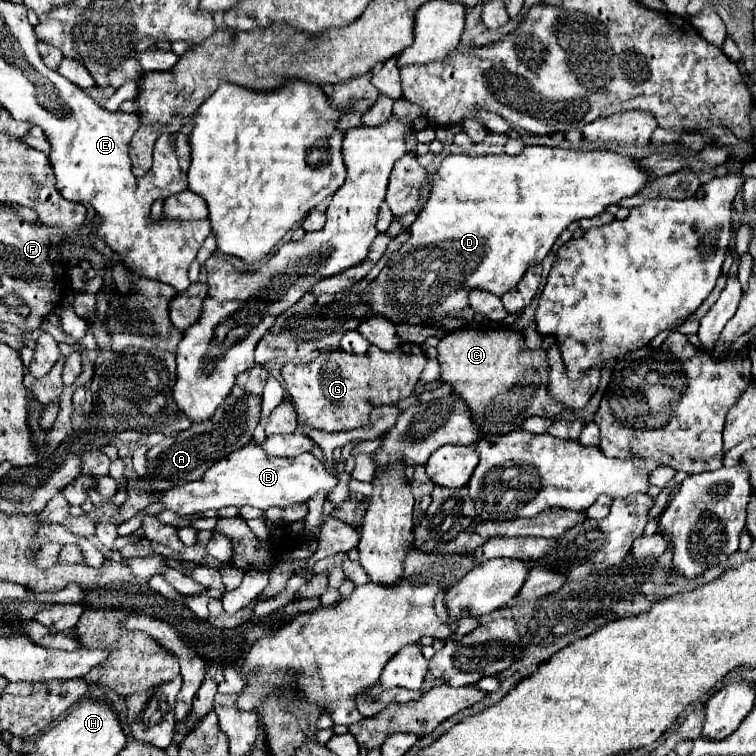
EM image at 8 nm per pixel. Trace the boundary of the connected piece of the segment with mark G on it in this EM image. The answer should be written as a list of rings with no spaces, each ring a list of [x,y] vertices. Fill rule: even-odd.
[[[370,345],[364,355],[354,355],[338,349],[332,351],[332,359],[320,355],[304,365],[286,363],[282,367],[282,377],[284,387],[296,405],[298,417],[306,423],[306,427],[338,433],[370,427],[370,411],[374,405],[392,405],[412,395],[424,365],[426,355],[418,345],[410,345],[410,353],[404,353],[400,349],[386,353],[375,345]]]

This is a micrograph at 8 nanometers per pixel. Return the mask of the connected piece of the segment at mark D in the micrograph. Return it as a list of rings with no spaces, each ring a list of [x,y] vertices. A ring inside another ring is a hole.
[[[526,145],[522,149],[520,155],[448,155],[434,179],[432,179],[432,193],[428,203],[424,205],[424,209],[418,213],[416,221],[408,227],[410,239],[400,247],[400,251],[390,255],[388,265],[380,271],[380,275],[376,277],[376,287],[374,291],[364,297],[364,301],[370,301],[370,307],[374,309],[374,313],[390,319],[392,323],[426,323],[426,321],[436,321],[436,315],[444,315],[456,309],[464,309],[468,305],[468,291],[470,289],[484,289],[490,291],[494,295],[502,295],[506,293],[510,287],[514,287],[522,275],[526,273],[528,267],[542,263],[542,259],[550,253],[554,241],[558,239],[558,235],[574,221],[580,221],[584,217],[596,217],[600,215],[608,205],[620,203],[622,199],[634,197],[638,191],[642,191],[646,187],[646,183],[652,179],[652,175],[640,165],[638,159],[622,155],[622,153],[614,153],[614,151],[606,151],[606,149],[596,149],[596,151],[586,151],[586,149],[562,149],[562,147],[542,147],[542,145]]]

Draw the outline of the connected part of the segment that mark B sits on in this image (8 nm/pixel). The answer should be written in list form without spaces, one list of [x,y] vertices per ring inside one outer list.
[[[246,445],[228,457],[214,463],[200,481],[186,483],[182,487],[174,487],[162,495],[162,503],[166,509],[172,509],[180,515],[192,515],[202,513],[208,509],[220,509],[220,507],[242,507],[250,505],[256,509],[270,509],[270,507],[292,507],[300,503],[308,503],[310,497],[316,495],[316,491],[334,491],[338,485],[338,479],[330,475],[324,469],[324,463],[316,459],[312,453],[302,453],[298,457],[270,457],[266,455],[260,445]]]

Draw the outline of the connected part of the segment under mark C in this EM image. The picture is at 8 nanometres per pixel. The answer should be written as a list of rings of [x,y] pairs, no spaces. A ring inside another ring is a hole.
[[[490,327],[490,329],[456,329],[440,339],[438,343],[438,361],[440,361],[440,379],[454,385],[454,393],[460,395],[472,409],[472,417],[482,433],[510,433],[520,427],[526,417],[556,417],[564,405],[556,401],[548,391],[550,363],[542,349],[528,349],[526,339],[520,331],[508,327]]]

